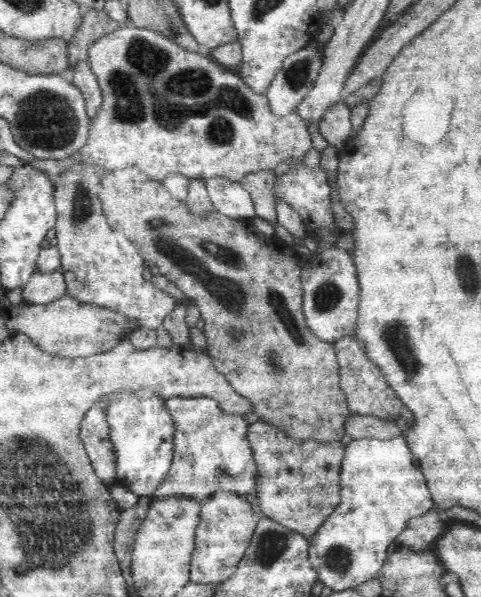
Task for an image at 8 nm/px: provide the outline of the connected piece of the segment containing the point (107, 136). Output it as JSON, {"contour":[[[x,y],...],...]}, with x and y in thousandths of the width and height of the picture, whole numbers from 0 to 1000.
{"contour":[[[270,42],[256,49],[241,49],[225,59],[208,62],[185,82],[185,109],[200,124],[206,144],[214,157],[214,171],[204,183],[204,189],[189,199],[189,216],[179,243],[164,255],[160,270],[204,276],[216,288],[249,285],[262,278],[283,278],[295,291],[308,298],[339,305],[353,290],[372,290],[391,300],[432,302],[441,296],[468,296],[474,303],[499,303],[516,290],[532,290],[545,283],[568,283],[574,288],[586,273],[601,273],[601,283],[632,280],[632,260],[649,250],[649,236],[638,209],[620,191],[620,186],[578,196],[561,188],[557,159],[553,156],[532,156],[516,146],[516,141],[501,131],[489,116],[470,114],[447,104],[437,92],[418,92],[405,85],[387,85],[370,77],[362,69],[339,62],[333,55],[312,49],[299,49]]]}

